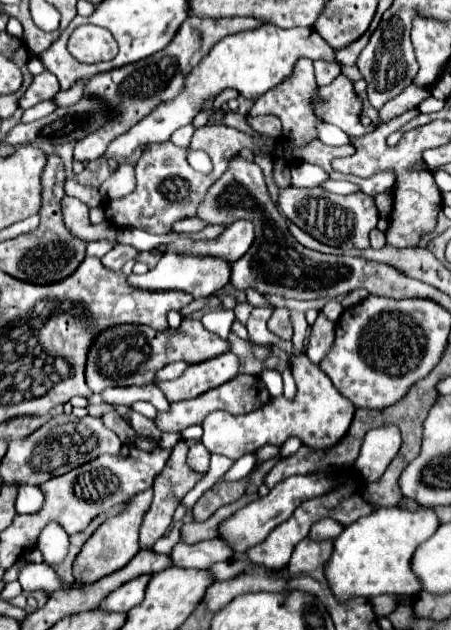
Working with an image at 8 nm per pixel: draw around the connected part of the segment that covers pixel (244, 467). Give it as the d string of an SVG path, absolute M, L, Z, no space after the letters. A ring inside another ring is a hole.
M254 452L245 454L235 461L232 467L225 473L225 475L218 481L237 481L246 477L256 465L256 457Z

